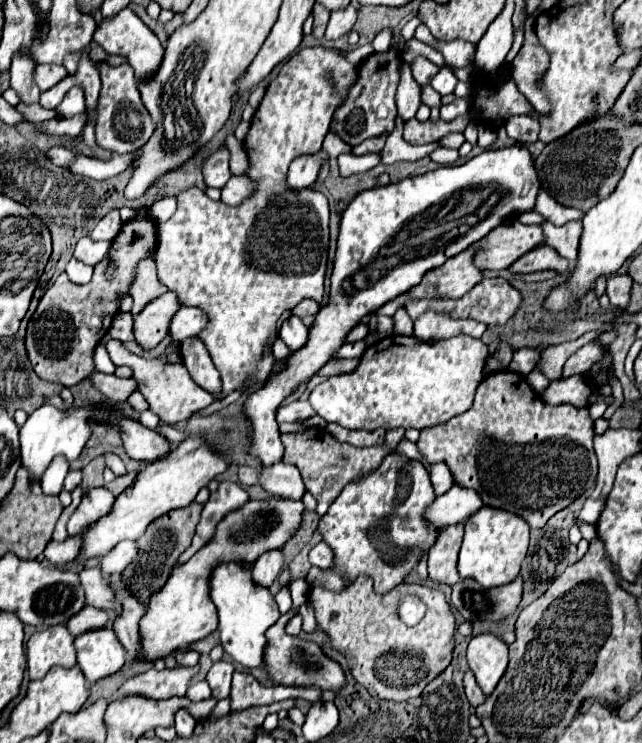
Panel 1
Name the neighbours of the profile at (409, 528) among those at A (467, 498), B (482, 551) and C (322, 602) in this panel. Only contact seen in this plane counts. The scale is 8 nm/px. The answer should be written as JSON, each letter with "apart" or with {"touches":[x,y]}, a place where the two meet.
{"A":{"touches":[425,519]},"B":"apart","C":{"touches":[354,579]}}

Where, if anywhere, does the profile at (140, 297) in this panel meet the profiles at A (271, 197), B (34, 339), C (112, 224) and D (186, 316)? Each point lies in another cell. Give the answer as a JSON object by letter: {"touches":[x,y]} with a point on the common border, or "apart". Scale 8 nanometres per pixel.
{"A":{"touches":[157,276]},"B":{"touches":[136,270]},"C":"apart","D":"apart"}

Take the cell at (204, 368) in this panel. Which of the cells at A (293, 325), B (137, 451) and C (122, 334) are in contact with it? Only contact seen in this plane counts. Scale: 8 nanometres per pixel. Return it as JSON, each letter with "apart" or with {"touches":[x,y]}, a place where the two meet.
{"A":"apart","B":"apart","C":"apart"}

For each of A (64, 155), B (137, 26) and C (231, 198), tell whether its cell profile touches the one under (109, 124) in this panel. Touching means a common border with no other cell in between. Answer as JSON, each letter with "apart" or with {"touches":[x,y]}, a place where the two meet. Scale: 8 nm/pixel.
{"A":"apart","B":{"touches":[133,72]},"C":"apart"}

